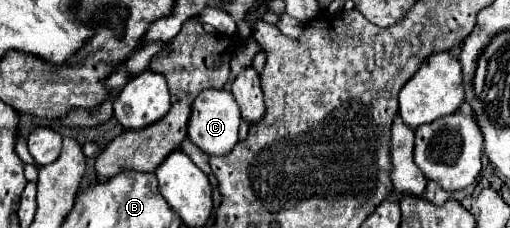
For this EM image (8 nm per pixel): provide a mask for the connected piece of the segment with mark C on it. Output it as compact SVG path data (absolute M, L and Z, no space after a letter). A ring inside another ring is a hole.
M207 88L203 90L195 100L189 116L189 126L187 126L187 136L207 154L227 154L235 142L237 142L237 132L239 132L239 122L241 122L241 112L239 106L233 98L231 92L227 90L215 90Z

